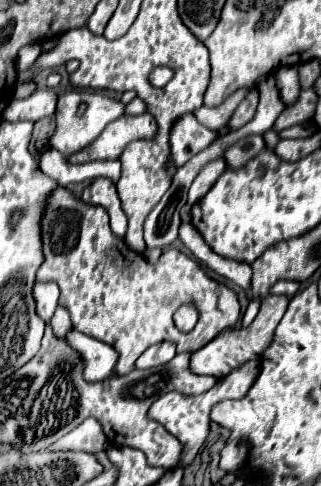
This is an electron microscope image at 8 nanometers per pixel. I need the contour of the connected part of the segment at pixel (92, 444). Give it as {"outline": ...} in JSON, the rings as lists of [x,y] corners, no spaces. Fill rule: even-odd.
{"outline":[[[87,418],[83,424],[79,424],[75,430],[71,430],[67,436],[59,438],[55,444],[49,446],[49,450],[81,450],[81,452],[99,452],[105,450],[105,434],[101,430],[101,424],[95,418]]]}

